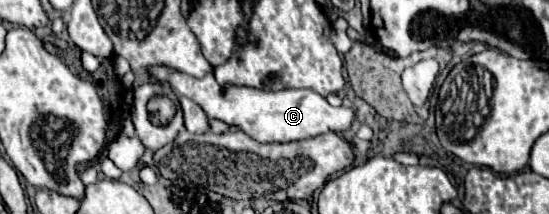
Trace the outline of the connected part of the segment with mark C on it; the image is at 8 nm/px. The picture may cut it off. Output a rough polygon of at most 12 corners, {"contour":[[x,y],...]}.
{"contour":[[153,66],[153,80],[259,142],[345,132],[353,108],[313,90],[221,88]]}

